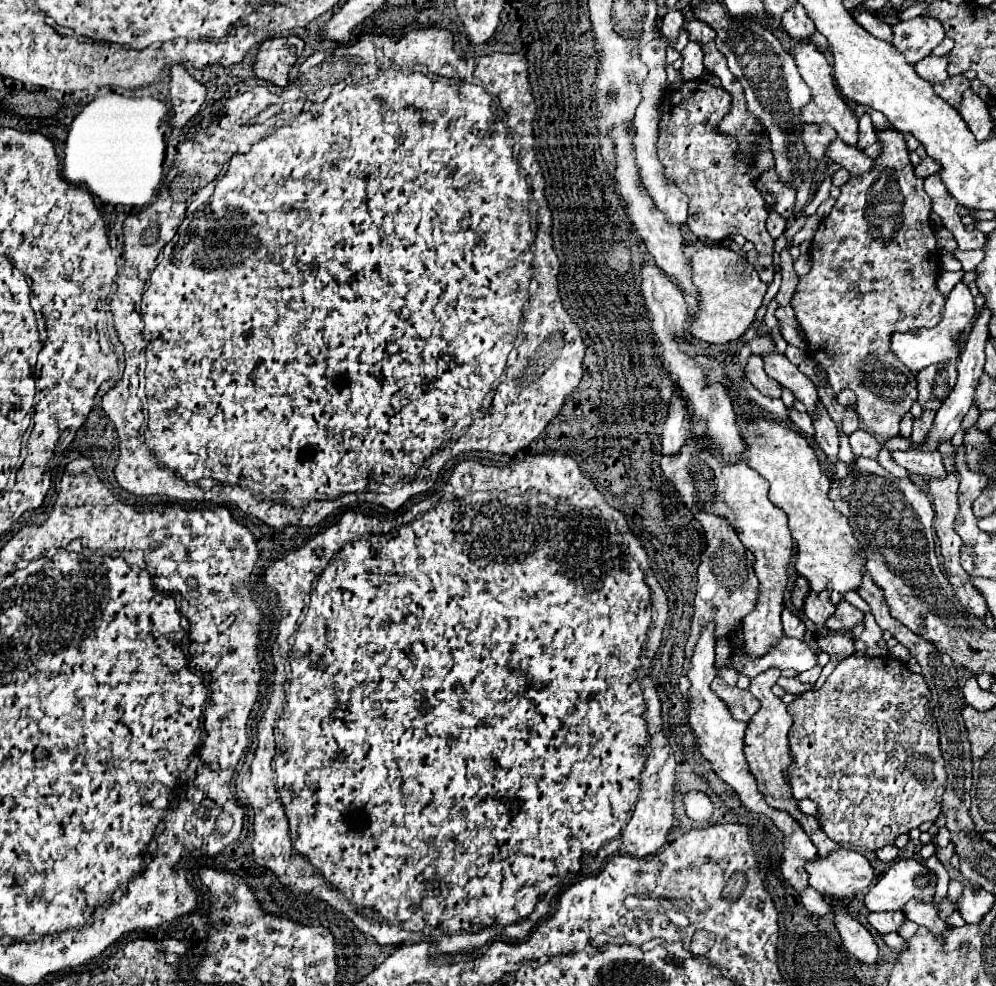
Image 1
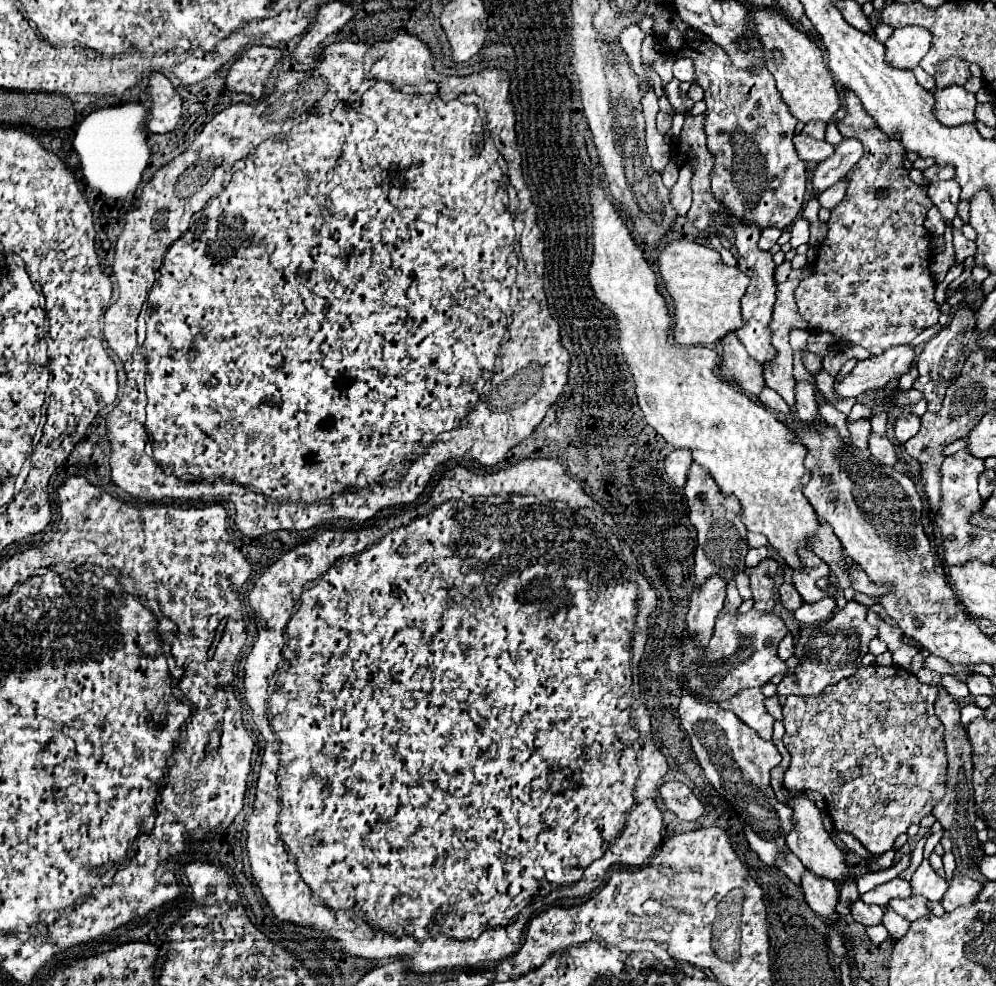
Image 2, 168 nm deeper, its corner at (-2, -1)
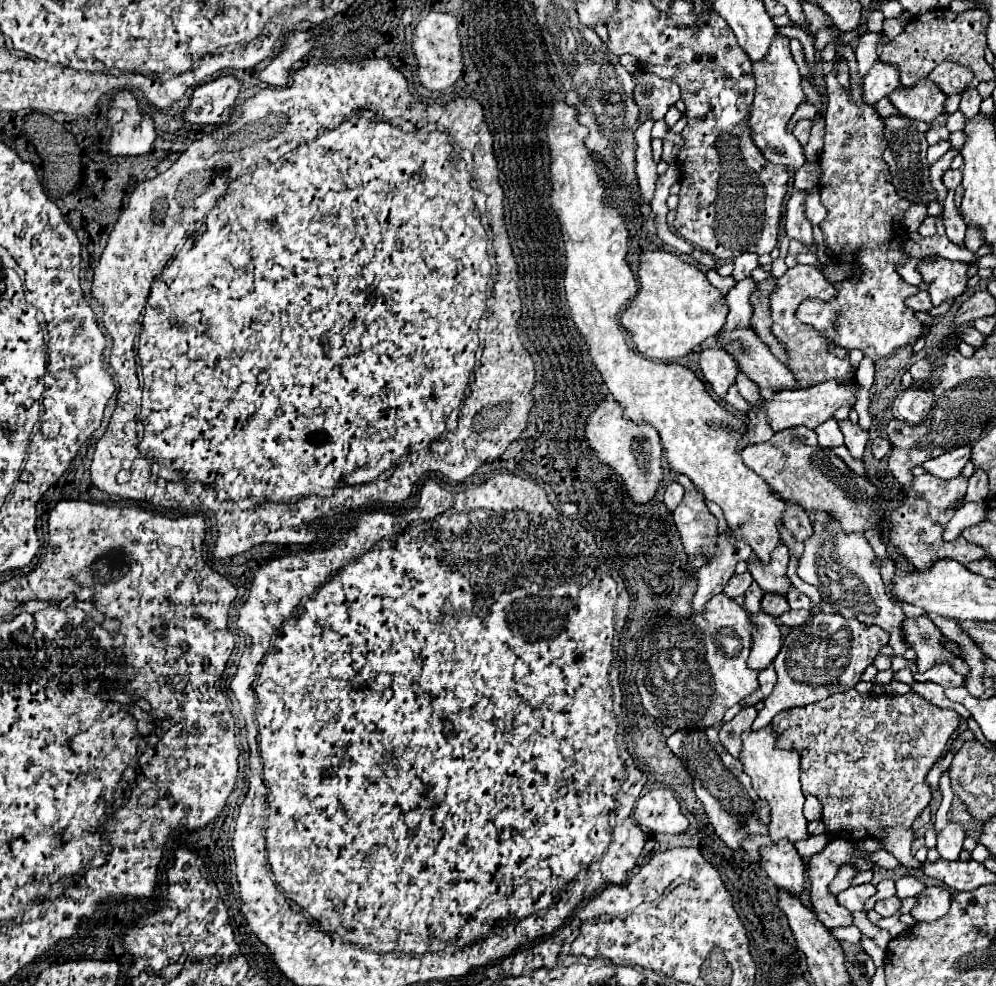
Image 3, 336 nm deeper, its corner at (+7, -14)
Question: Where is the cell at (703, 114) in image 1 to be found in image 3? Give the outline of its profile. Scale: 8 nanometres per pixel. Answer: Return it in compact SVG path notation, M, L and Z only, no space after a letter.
M749 276L749 278L737 282L735 288L727 294L725 302L729 306L729 314L727 314L725 330L749 328L751 314L753 314L753 308L749 304L749 296L751 296L753 290L755 290L755 280Z

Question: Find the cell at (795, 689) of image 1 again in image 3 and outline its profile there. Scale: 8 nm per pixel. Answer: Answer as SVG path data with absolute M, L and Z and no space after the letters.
M813 614L805 628L793 628L783 640L781 652L773 662L777 672L777 684L765 700L765 708L757 714L751 728L763 728L781 710L793 706L807 706L831 694L851 690L887 642L889 634L879 626L865 626L859 620L843 618L841 614Z

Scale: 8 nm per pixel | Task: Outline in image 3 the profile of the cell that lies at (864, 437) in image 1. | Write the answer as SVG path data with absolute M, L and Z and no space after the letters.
M835 418L825 420L825 424L819 424L815 428L815 434L819 438L819 444L825 446L825 448L833 448L833 446L841 446L843 444L843 434L841 434Z

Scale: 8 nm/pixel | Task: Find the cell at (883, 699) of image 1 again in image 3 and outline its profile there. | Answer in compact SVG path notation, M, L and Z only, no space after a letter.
M849 690L849 692L839 692L839 694L833 694L821 702L815 702L815 704L809 704L809 706L803 706L803 708L791 708L791 710L785 710L785 712L779 712L773 720L775 728L777 728L777 744L781 748L797 748L801 752L801 784L803 784L803 792L809 792L813 794L821 806L823 806L823 822L829 830L829 834L833 838L845 838L845 840L865 840L865 838L881 838L883 832L881 828L885 826L905 826L905 828L911 828L913 820L919 816L919 812L929 804L931 800L931 788L925 780L927 772L931 770L931 766L939 760L941 752L945 750L949 738L953 736L953 732L957 730L961 722L961 716L955 712L955 710L943 710L943 708L937 708L933 706L931 702L927 702L925 698L921 698L919 694L915 692L909 692L905 696L887 696L887 694L859 694L855 690Z

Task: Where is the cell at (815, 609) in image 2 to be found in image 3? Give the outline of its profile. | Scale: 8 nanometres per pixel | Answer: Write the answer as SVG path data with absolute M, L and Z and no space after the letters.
M789 610L789 612L785 612L785 614L779 616L781 624L789 626L789 628L797 628L797 626L805 624L809 618L811 618L809 610Z

